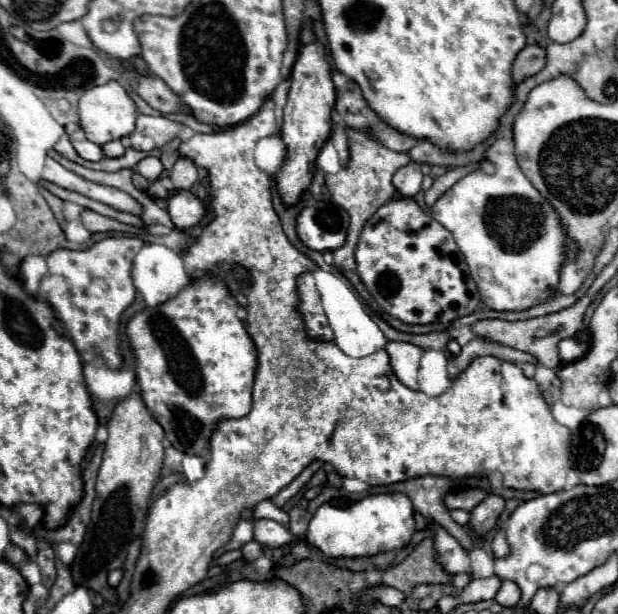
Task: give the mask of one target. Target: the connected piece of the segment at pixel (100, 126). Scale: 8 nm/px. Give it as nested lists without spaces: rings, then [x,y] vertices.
[[[110,81],[106,85],[88,89],[78,101],[78,115],[80,115],[80,127],[84,129],[86,137],[96,145],[122,139],[130,135],[132,129],[136,129],[136,103],[118,81]]]

